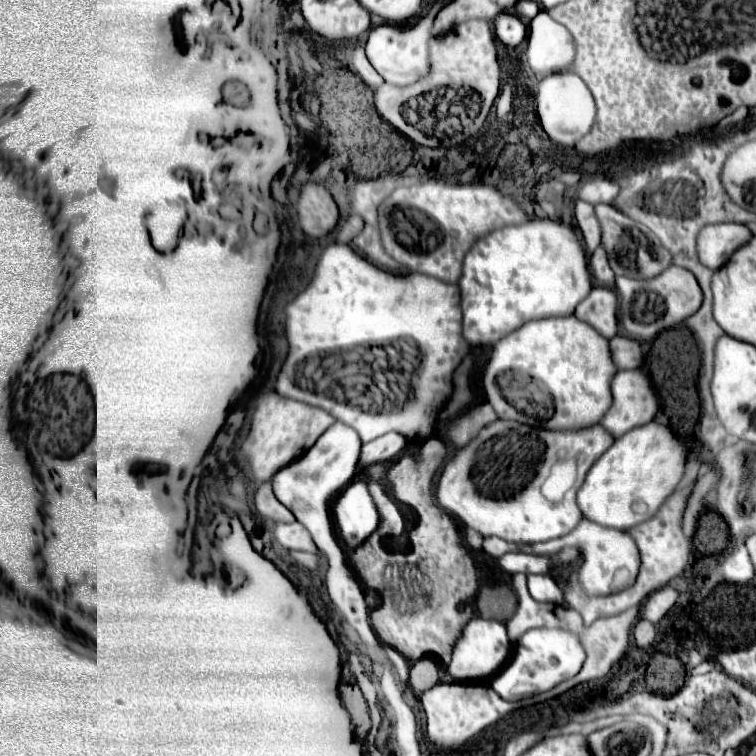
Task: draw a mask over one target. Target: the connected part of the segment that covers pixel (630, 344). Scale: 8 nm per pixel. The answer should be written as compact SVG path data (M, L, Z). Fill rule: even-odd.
M614 336L610 340L610 350L612 350L612 358L614 358L614 364L618 366L618 370L638 368L644 360L640 342L626 338L626 336Z

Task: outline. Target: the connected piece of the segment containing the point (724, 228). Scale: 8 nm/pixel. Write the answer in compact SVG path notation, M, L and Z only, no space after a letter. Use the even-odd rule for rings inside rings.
M712 224L704 226L698 236L700 262L712 270L720 270L738 246L744 246L754 234L744 224Z

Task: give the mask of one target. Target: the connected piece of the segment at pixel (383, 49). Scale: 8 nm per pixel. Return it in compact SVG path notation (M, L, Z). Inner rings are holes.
M434 10L428 12L424 18L417 19L416 24L411 26L383 23L382 26L376 26L374 30L370 30L370 36L368 36L368 42L366 42L366 56L368 56L370 64L376 68L376 72L388 84L410 86L430 72L430 64L424 66L424 72L406 72L406 70L410 70L410 62L414 62L414 58L422 58L422 62L426 62L432 20L434 20Z

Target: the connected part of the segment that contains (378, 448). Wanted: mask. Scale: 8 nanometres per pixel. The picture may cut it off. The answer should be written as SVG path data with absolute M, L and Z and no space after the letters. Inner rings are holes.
M390 432L390 434L384 434L372 442L366 442L362 444L362 454L360 454L360 468L368 468L370 464L376 464L376 462L390 462L394 460L402 448L406 446L406 438L396 434L396 432Z

